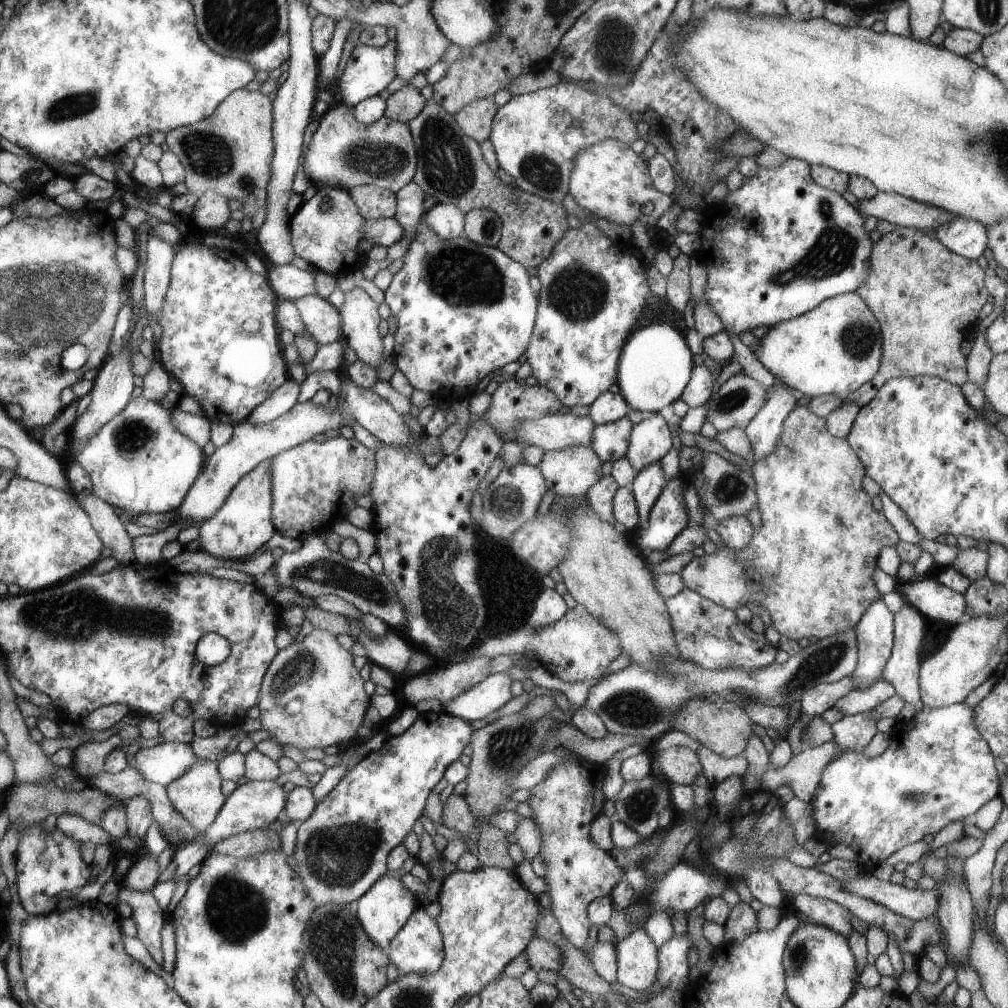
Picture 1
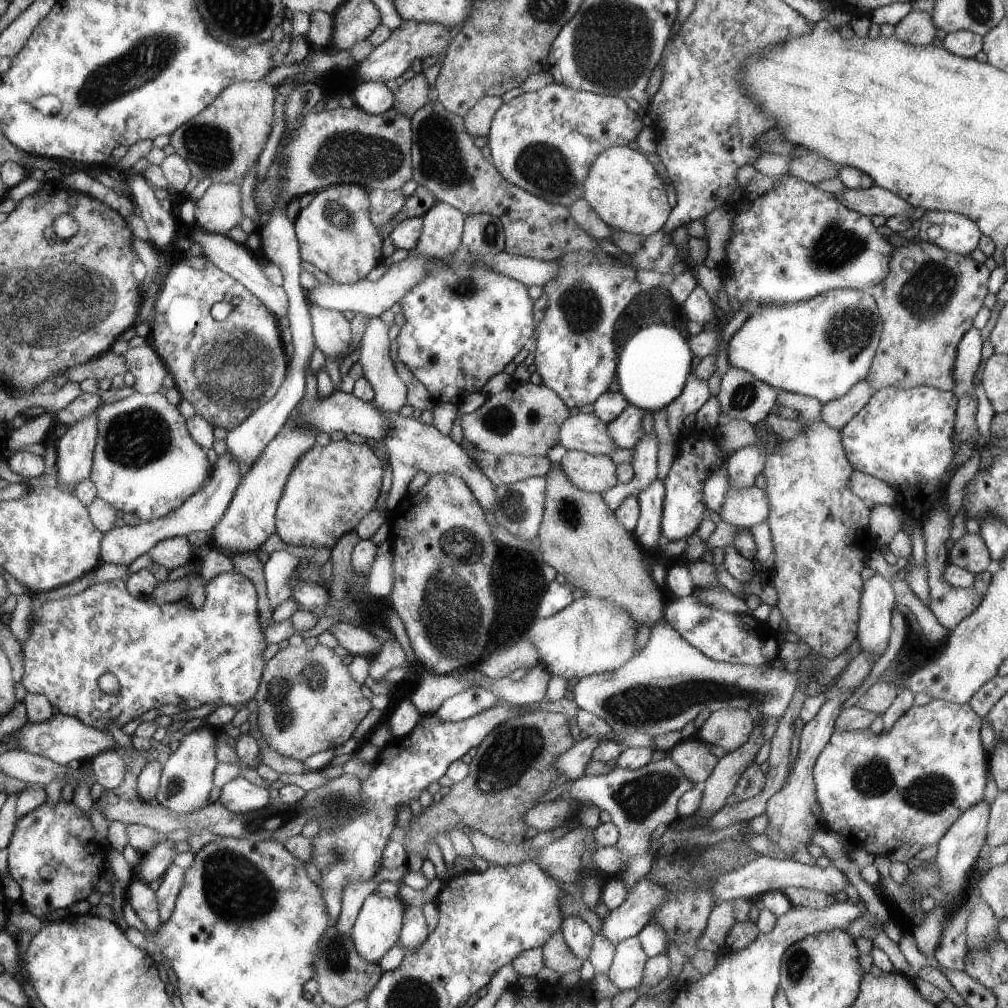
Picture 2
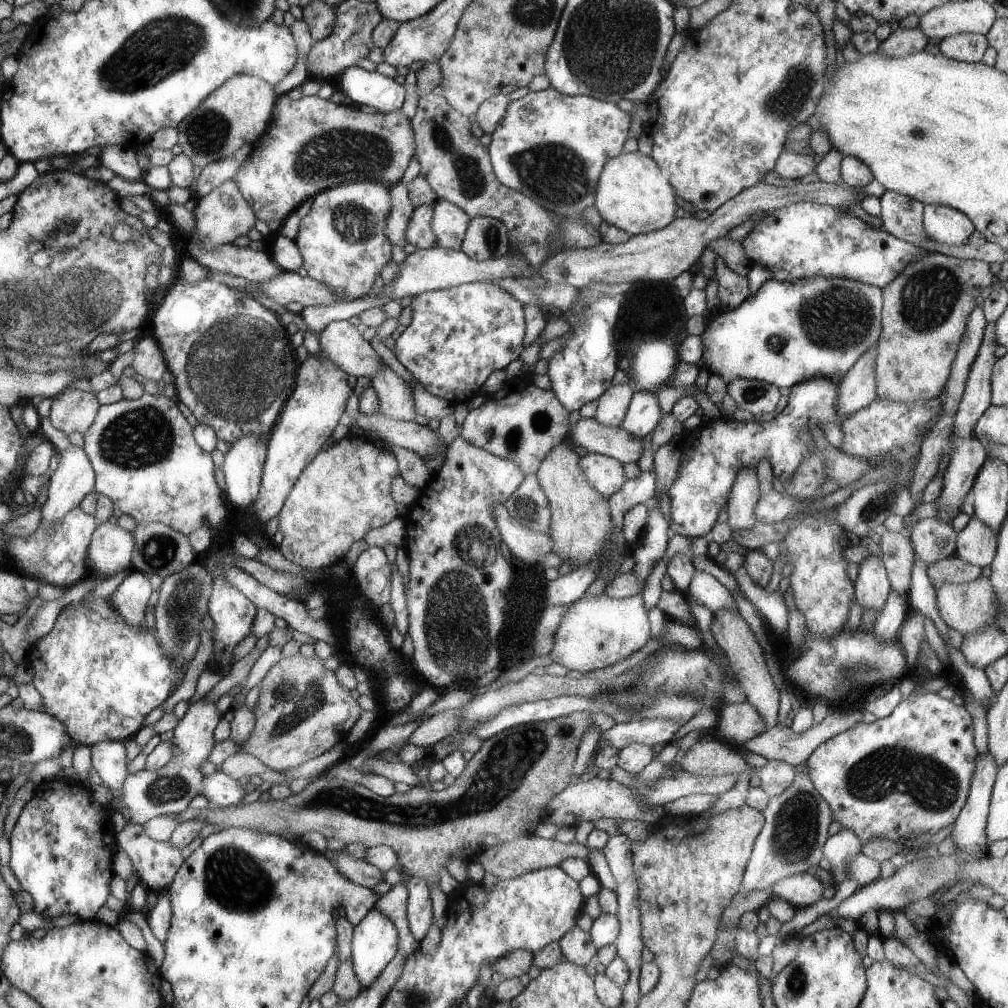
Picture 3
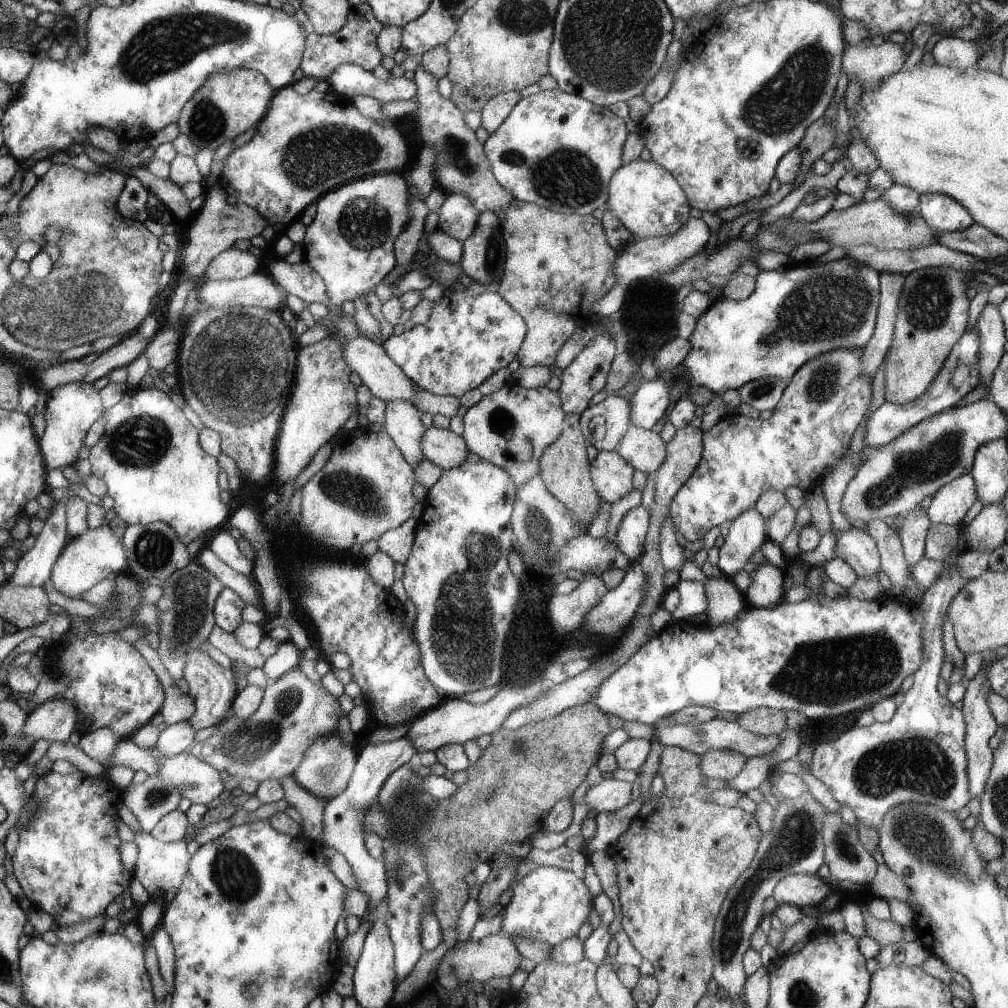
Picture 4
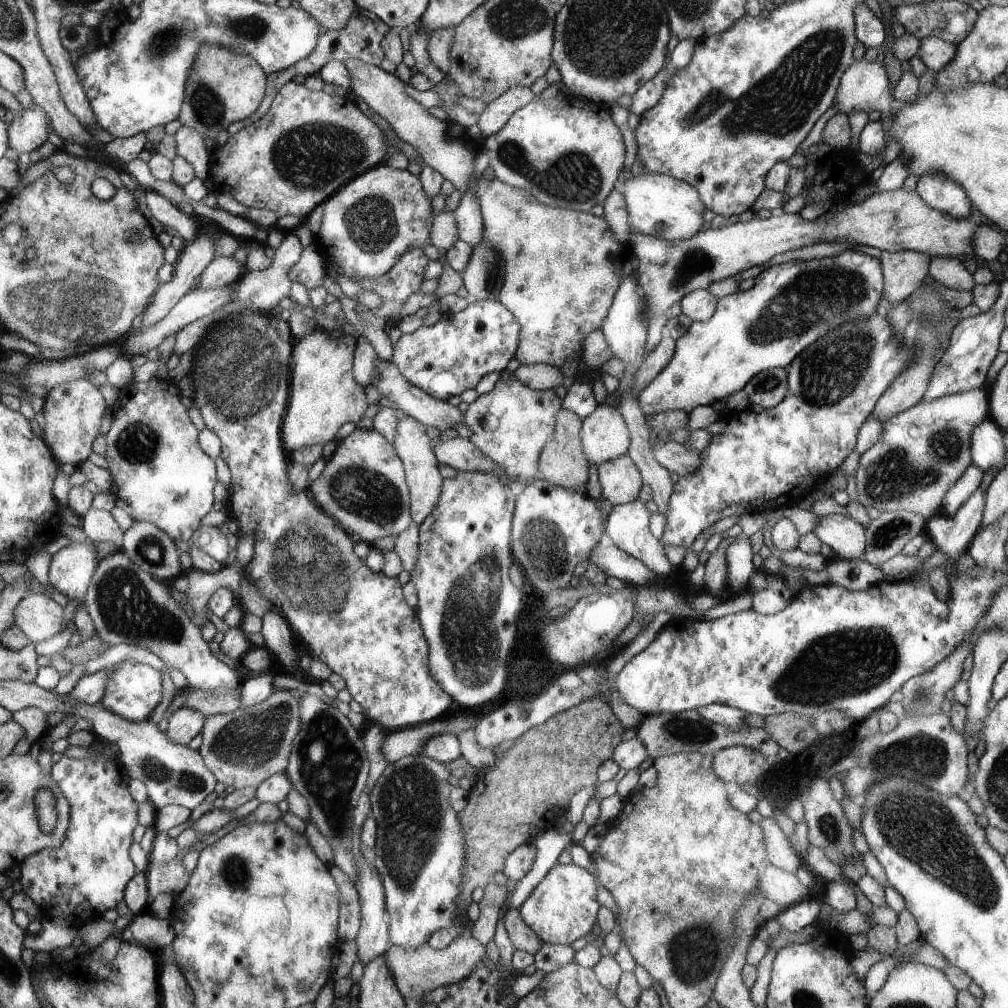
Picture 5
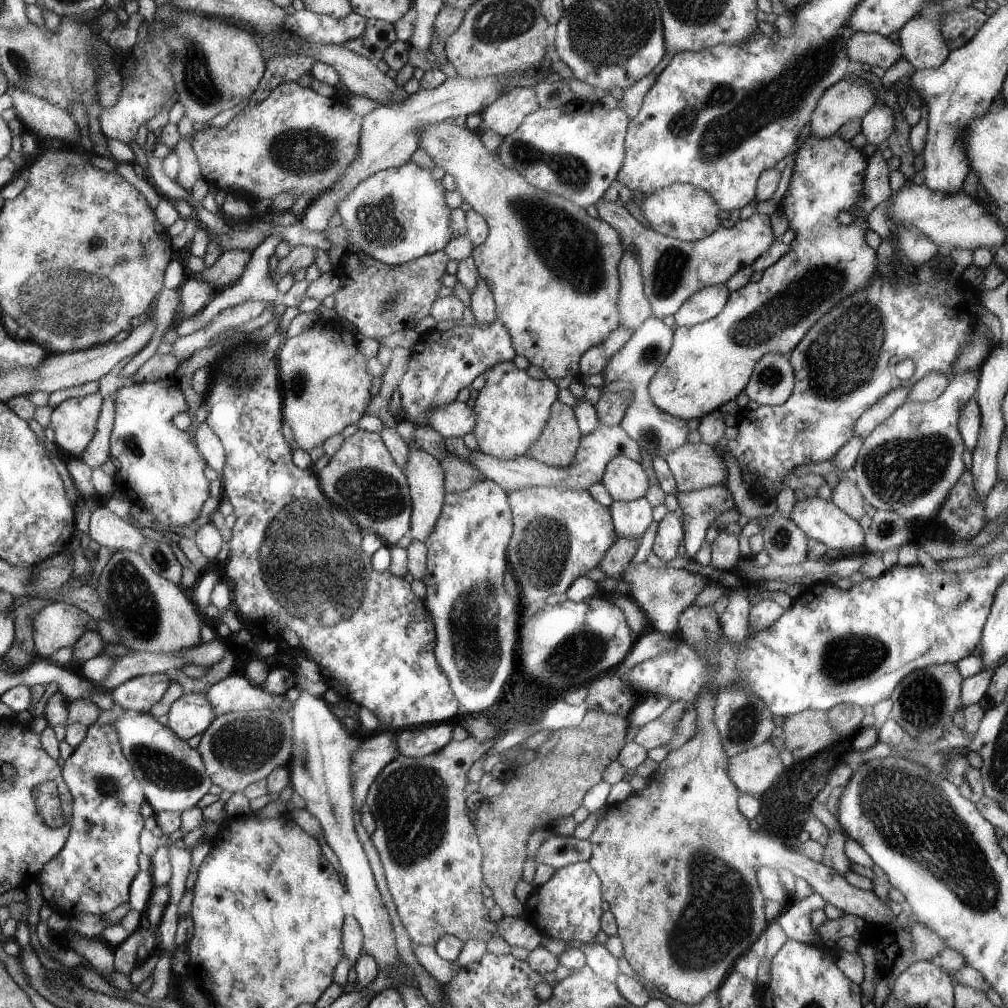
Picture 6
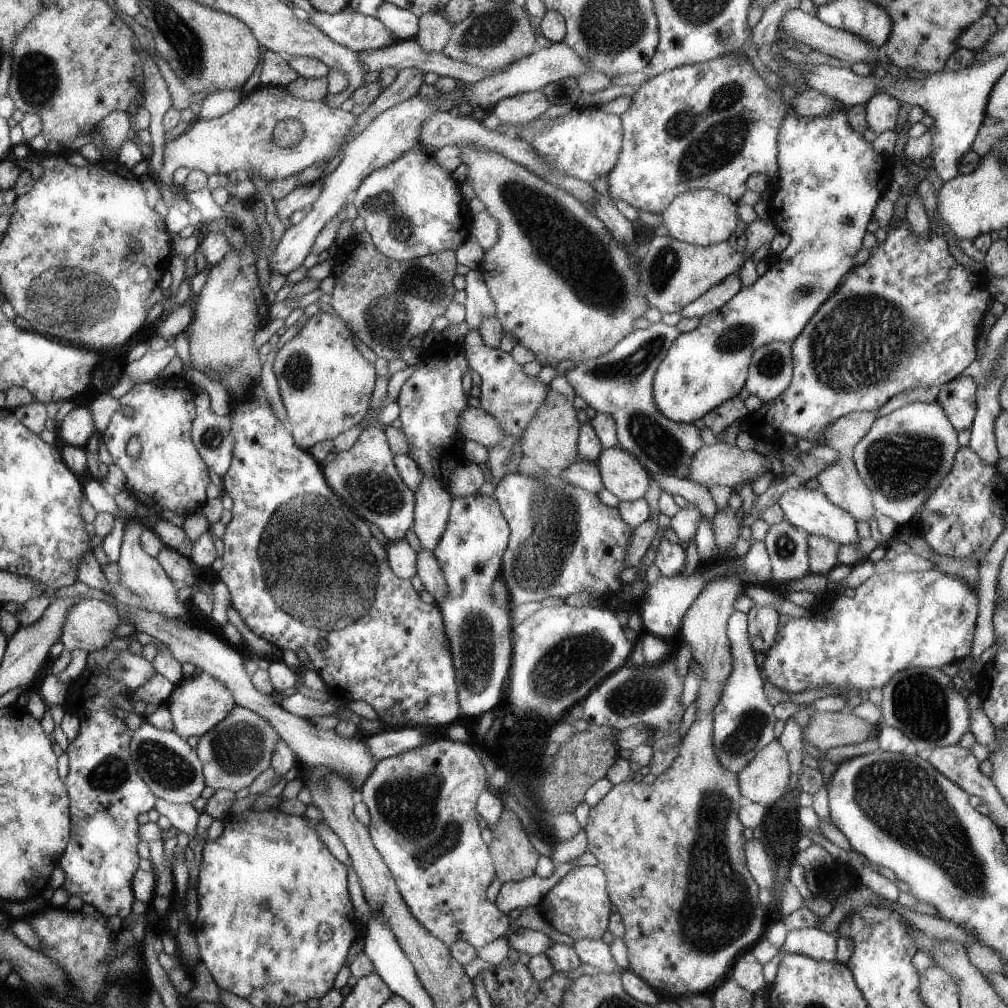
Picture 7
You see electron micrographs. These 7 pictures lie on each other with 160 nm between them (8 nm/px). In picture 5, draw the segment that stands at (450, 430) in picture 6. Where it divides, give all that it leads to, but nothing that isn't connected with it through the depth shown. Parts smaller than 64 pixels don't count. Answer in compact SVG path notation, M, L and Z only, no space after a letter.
M379 360L375 377L371 383L379 388L381 397L388 396L388 398L396 402L396 406L402 412L405 412L408 416L415 418L426 426L434 426L434 428L444 432L446 428L456 428L459 424L466 421L466 414L462 414L459 407L450 404L444 399L433 397L426 391L409 383L394 363L388 364Z

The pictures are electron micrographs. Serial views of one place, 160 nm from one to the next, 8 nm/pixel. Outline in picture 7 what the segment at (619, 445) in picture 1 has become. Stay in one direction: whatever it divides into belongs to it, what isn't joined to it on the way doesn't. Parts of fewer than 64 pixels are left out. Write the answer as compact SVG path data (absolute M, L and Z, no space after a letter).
M840 107L837 111L832 111L824 116L819 117L799 117L795 115L786 114L778 133L778 154L777 165L779 166L779 175L776 183L773 184L774 192L769 196L768 216L777 228L786 232L790 236L790 242L786 249L776 254L776 258L770 261L770 266L766 274L757 278L752 286L742 287L740 292L727 302L720 310L707 314L700 319L699 325L694 330L681 333L674 343L669 348L664 360L658 365L653 378L653 397L659 411L671 421L677 423L693 423L698 419L702 419L705 414L720 406L723 402L734 398L738 395L740 390L744 388L747 376L749 373L750 364L752 364L752 354L756 352L757 348L771 343L772 341L793 342L793 340L804 330L804 327L810 322L810 319L816 311L831 294L840 286L840 281L847 272L855 268L854 254L862 249L862 238L866 234L866 226L872 220L874 209L876 208L878 200L884 196L884 191L892 181L892 162L887 159L886 154L876 151L876 148L871 142L864 138L863 134L856 132L848 122L847 108Z

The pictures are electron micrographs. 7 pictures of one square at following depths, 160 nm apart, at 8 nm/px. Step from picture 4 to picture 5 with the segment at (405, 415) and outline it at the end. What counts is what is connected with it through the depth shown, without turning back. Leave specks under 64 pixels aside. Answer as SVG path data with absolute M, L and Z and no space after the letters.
M410 416L398 421L394 445L406 468L406 479L412 495L412 520L414 524L420 526L434 512L442 496L444 478L438 472L439 460L436 460L435 452L432 452L430 438L426 434L426 425Z

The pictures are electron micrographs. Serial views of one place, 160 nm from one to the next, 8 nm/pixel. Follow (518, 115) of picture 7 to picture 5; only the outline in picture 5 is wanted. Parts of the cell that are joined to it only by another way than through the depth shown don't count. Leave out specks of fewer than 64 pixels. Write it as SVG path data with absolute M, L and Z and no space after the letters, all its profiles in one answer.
M517 86L490 101L484 112L478 114L477 123L482 136L489 137L496 134L510 120L512 114L535 98L536 95L530 87Z

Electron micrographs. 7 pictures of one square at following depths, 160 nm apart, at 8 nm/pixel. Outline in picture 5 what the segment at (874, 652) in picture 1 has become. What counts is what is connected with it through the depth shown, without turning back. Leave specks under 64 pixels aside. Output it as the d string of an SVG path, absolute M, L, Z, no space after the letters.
M839 513L820 517L813 533L822 544L828 544L832 548L835 558L863 560L867 545L865 526L852 517Z

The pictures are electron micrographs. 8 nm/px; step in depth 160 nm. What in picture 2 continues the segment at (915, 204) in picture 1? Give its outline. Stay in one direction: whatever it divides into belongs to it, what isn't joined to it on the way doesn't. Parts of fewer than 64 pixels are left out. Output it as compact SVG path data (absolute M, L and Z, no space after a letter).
M872 185L869 189L844 189L834 196L848 210L865 214L867 217L882 215L889 219L898 213L908 215L918 220L925 212L919 207L914 208L906 200L892 191Z

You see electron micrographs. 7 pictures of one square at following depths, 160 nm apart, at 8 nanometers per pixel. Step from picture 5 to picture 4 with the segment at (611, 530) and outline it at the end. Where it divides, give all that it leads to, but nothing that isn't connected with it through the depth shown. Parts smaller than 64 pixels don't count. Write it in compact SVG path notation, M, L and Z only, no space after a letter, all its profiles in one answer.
M642 505L633 508L624 515L614 535L617 547L632 563L638 562L643 555L650 519Z

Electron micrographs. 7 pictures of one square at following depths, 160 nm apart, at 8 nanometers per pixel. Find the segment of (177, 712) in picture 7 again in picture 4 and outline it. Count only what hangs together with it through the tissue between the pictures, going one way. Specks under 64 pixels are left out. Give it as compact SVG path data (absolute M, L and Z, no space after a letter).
M190 719L168 725L160 733L154 749L162 757L184 753L193 744L195 732Z

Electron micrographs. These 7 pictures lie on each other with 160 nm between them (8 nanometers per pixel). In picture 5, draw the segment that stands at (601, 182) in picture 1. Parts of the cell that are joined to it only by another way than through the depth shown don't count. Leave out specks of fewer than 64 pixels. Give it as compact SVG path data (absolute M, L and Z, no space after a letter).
M646 170L643 173L638 178L626 181L621 189L627 204L628 224L632 232L673 241L692 238L703 230L705 221L702 216L707 208L693 186L668 175Z

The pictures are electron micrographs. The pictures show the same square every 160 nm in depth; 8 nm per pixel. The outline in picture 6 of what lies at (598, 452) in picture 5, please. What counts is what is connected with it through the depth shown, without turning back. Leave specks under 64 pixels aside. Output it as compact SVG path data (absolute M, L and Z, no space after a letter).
M598 425L594 432L583 436L579 445L578 457L574 464L566 468L553 467L537 461L528 454L509 461L501 461L482 451L470 451L469 461L482 472L484 478L499 483L510 494L512 491L533 486L567 488L572 490L588 490L595 482L601 482L607 464L615 456L626 455L640 462L640 447L635 440L621 430L621 426L607 427Z

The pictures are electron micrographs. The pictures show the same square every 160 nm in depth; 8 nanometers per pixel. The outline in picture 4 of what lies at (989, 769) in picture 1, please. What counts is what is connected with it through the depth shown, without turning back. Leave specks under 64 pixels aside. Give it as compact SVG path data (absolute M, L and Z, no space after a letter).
M948 569L923 591L921 600L923 663L912 675L914 684L904 694L904 701L896 709L892 720L885 723L876 721L868 727L855 726L834 742L818 741L815 744L812 761L809 764L811 773L830 788L841 806L848 805L852 808L858 822L867 827L878 830L882 817L886 816L888 810L903 802L936 805L957 813L971 799L964 742L966 723L963 712L938 693L940 668L947 658L943 647L942 623L950 603L968 581L968 575L963 575L958 569Z

